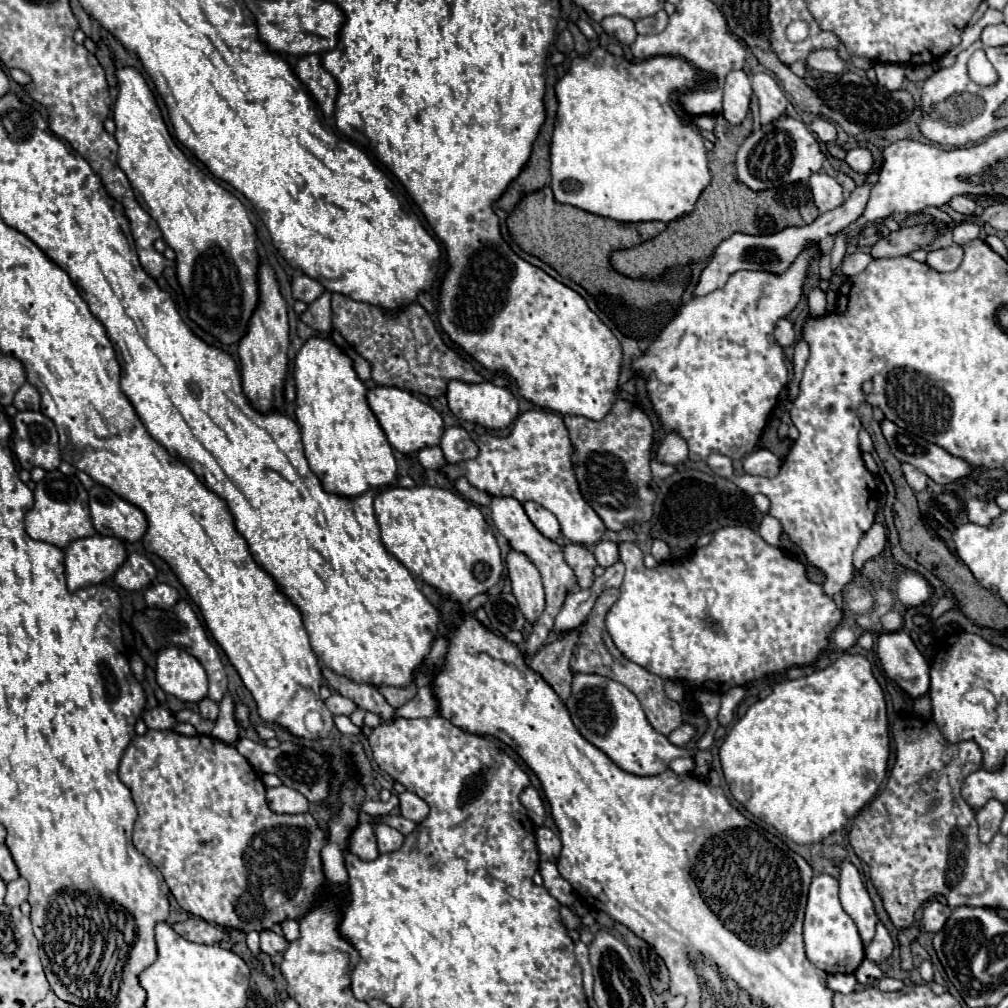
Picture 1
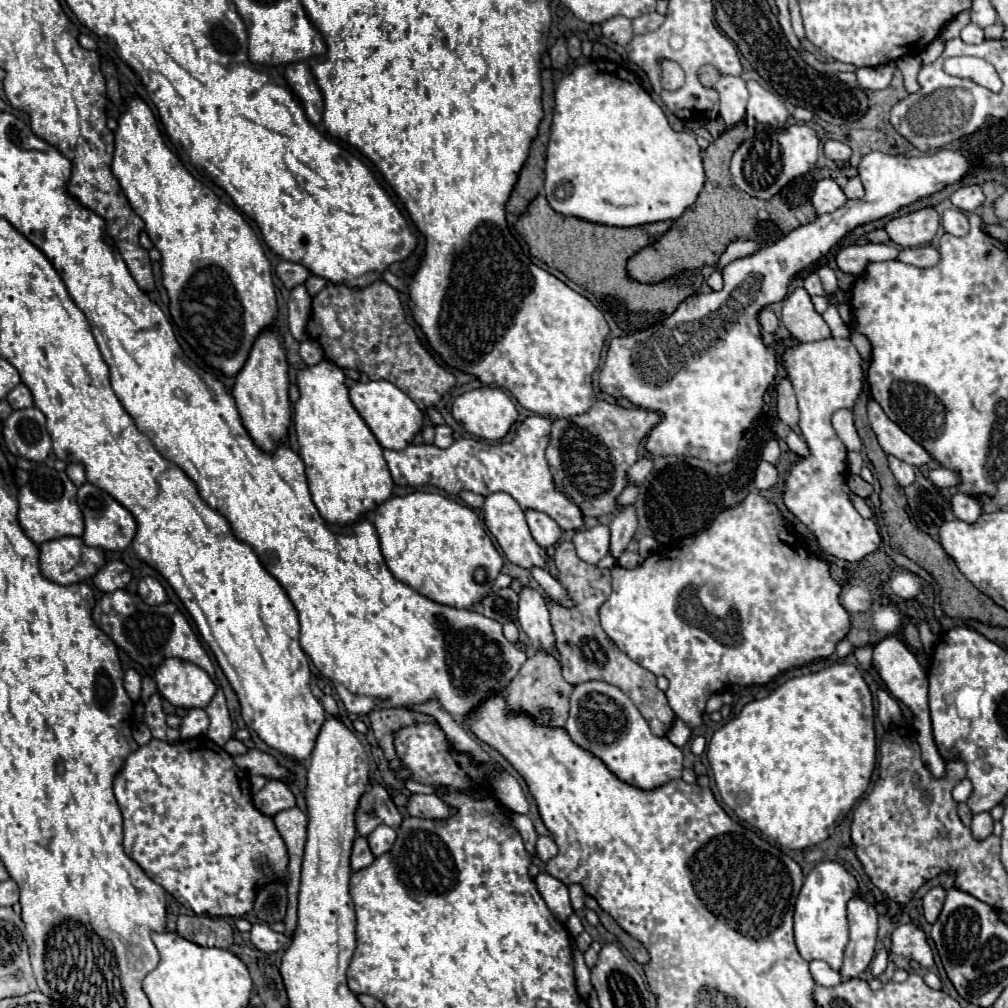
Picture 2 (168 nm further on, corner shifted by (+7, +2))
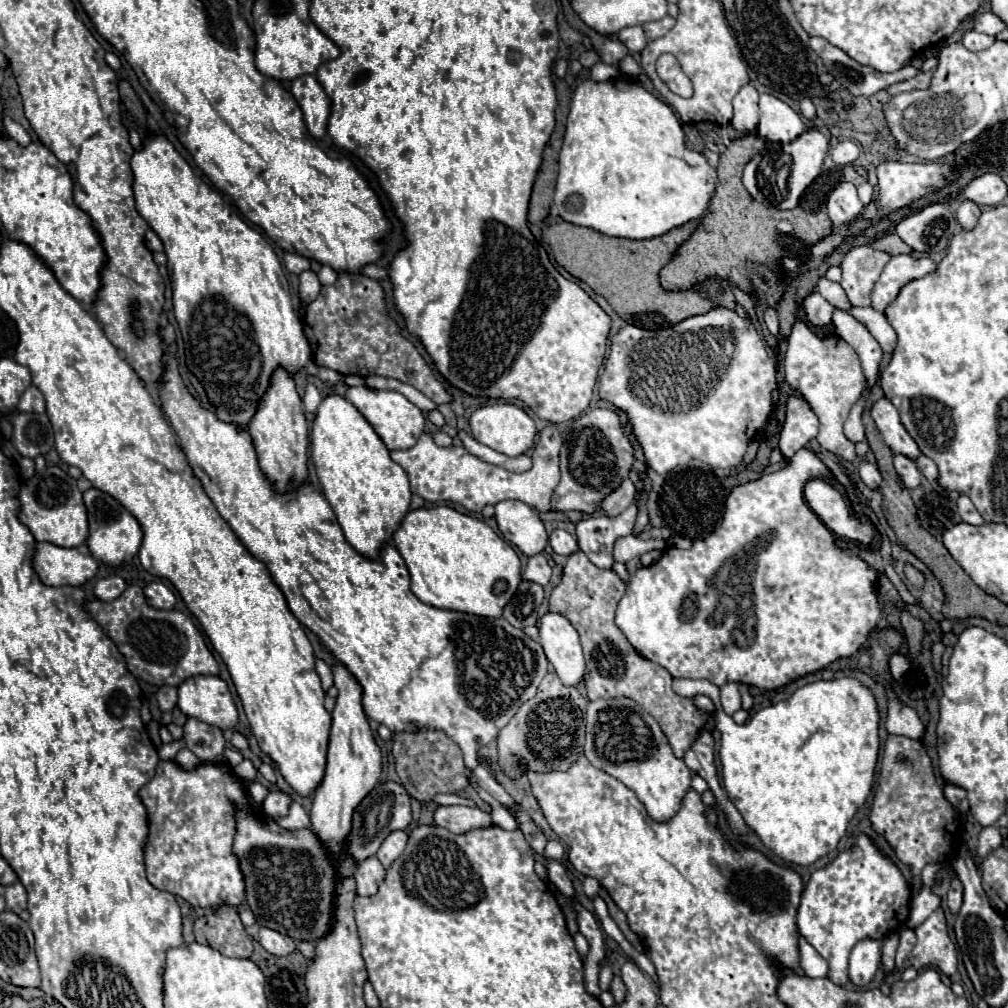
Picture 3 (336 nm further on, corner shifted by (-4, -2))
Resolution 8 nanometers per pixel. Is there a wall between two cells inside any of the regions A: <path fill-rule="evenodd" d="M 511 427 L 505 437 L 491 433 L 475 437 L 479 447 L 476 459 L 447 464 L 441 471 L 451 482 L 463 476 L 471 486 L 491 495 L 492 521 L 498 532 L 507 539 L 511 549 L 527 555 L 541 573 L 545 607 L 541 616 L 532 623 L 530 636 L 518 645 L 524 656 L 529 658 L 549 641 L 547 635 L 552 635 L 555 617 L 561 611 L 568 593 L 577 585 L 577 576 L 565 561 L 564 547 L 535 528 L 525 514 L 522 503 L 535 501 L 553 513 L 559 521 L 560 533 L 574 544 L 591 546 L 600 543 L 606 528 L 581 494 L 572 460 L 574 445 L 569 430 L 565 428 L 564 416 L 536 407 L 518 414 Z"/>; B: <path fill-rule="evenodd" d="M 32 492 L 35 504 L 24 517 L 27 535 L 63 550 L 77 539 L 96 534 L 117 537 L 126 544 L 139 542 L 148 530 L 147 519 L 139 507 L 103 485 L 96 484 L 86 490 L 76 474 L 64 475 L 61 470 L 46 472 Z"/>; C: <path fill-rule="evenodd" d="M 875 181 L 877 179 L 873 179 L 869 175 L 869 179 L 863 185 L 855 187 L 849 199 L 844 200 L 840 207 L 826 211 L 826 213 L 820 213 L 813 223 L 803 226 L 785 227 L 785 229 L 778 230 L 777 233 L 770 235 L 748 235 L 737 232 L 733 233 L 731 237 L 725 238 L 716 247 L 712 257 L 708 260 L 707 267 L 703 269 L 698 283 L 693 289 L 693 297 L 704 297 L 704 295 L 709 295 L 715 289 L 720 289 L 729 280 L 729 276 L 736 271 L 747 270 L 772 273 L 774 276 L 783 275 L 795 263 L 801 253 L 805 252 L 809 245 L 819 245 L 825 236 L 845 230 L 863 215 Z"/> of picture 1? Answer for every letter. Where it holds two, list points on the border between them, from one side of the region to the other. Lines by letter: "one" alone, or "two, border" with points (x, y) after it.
A: two, border (493, 498), (495, 496), (512, 496), (521, 503)
B: two, border (88, 490), (90, 519), (97, 533)
C: one

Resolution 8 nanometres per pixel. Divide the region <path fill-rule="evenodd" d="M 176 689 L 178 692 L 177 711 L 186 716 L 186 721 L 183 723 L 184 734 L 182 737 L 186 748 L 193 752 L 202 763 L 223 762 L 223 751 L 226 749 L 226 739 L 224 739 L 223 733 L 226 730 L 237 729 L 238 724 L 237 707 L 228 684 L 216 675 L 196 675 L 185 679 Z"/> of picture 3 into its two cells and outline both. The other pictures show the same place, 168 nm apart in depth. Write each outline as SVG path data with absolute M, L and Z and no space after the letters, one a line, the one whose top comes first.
M196 675L177 686L177 711L226 730L237 729L238 712L228 684L216 675Z
M186 718L183 723L183 737L186 748L193 752L202 763L223 762L226 749L224 731L200 719Z

